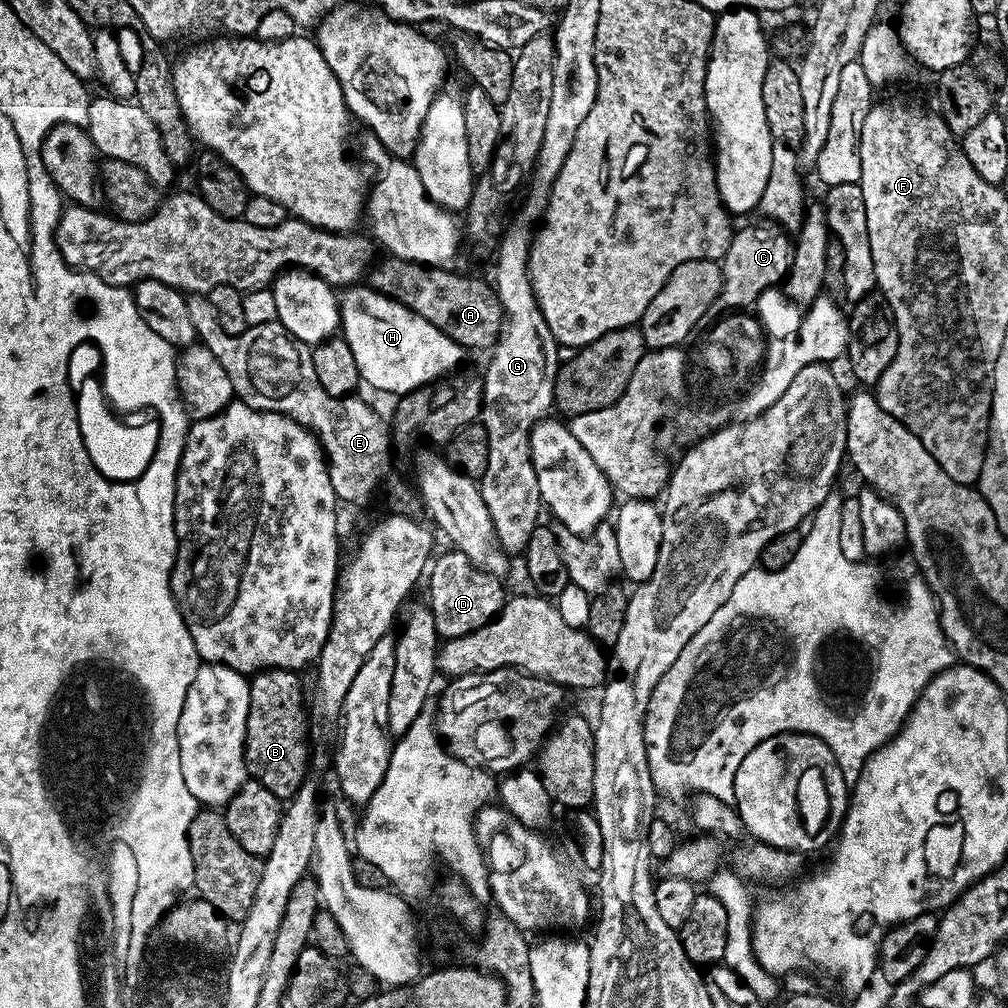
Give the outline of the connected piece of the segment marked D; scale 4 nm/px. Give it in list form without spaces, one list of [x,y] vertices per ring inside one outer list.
[[[455,550],[447,551],[442,553],[441,556],[439,553],[431,561],[430,567],[427,569],[426,584],[428,580],[428,600],[426,600],[426,604],[427,607],[432,609],[437,637],[444,640],[453,640],[459,636],[470,634],[474,630],[478,630],[490,623],[503,610],[506,591],[504,592],[503,586],[500,585],[503,584],[501,577],[491,576],[489,572],[484,572],[481,568],[476,568],[470,562],[470,558],[466,558],[461,552]]]

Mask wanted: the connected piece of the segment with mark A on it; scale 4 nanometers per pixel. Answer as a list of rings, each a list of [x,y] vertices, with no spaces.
[[[395,258],[384,259],[386,260],[380,265],[377,263],[367,273],[367,287],[414,310],[414,314],[426,318],[430,326],[438,326],[438,330],[445,332],[451,340],[458,342],[466,350],[488,350],[500,339],[502,309],[500,300],[489,285],[487,288],[480,280],[459,276],[458,273],[451,272],[453,269],[448,266],[415,264]]]

